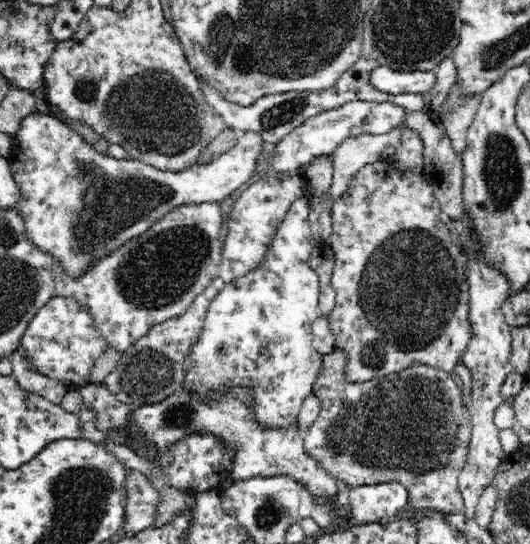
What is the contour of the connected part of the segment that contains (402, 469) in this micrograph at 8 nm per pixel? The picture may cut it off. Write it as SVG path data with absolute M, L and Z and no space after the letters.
M337 347L323 356L313 388L315 396L321 400L322 410L316 422L302 432L306 453L340 485L353 488L396 481L407 488L408 506L412 510L438 510L446 515L463 513L464 501L458 477L469 452L471 418L468 405L462 401L461 388L446 371L419 364L366 383L350 383L345 374L347 360L348 353Z

